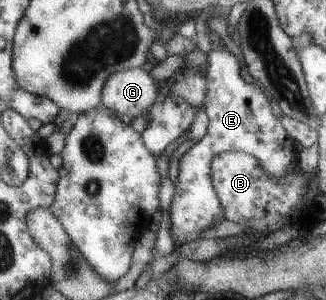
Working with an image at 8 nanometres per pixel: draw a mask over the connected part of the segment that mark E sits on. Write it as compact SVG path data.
M214 38L212 45L206 74L208 91L202 104L210 118L208 133L180 158L178 185L172 199L170 236L176 247L198 239L204 229L224 219L223 206L213 184L212 164L216 155L229 151L246 152L257 157L265 170L276 178L290 173L290 168L298 159L298 152L290 146L290 135L282 125L277 108L266 90L242 79L240 71L243 65L238 57L226 51L219 39Z

